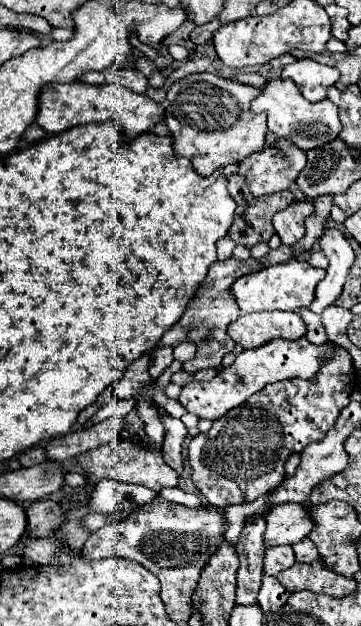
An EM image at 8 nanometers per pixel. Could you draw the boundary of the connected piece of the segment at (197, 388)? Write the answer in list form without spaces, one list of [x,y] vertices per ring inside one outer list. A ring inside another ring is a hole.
[[[305,337],[295,339],[295,341],[275,339],[275,341],[269,341],[263,347],[241,351],[235,357],[235,361],[229,367],[225,367],[223,371],[219,371],[211,381],[187,383],[181,389],[179,401],[189,413],[195,413],[199,419],[215,421],[221,415],[225,415],[229,409],[245,403],[253,393],[261,391],[267,383],[293,379],[293,377],[303,377],[303,379],[313,377],[319,369],[321,357],[325,357],[327,353],[333,353],[333,343],[311,345]]]

